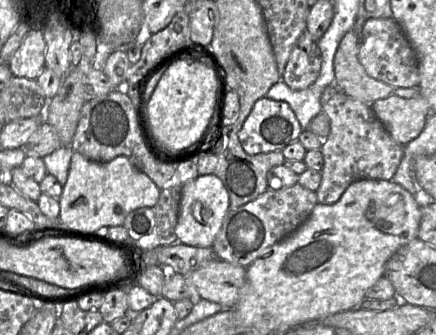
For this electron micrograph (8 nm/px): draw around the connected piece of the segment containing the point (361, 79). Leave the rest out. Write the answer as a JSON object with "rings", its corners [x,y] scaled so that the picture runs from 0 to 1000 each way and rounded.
{"rings":[[[807,84],[784,113],[766,173],[766,251],[789,281],[839,310],[894,287],[943,296],[961,284],[959,260],[901,260],[849,230],[823,185],[821,158],[821,101]]]}

